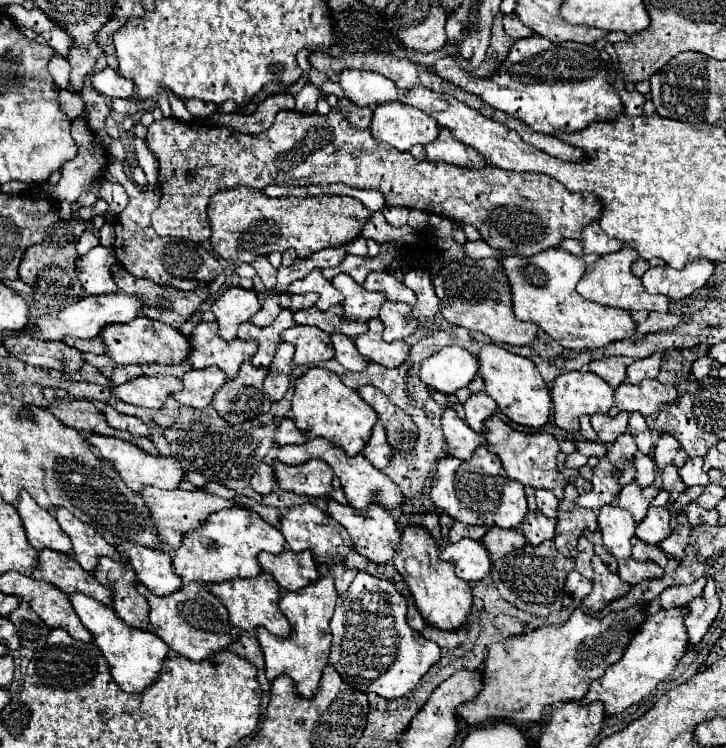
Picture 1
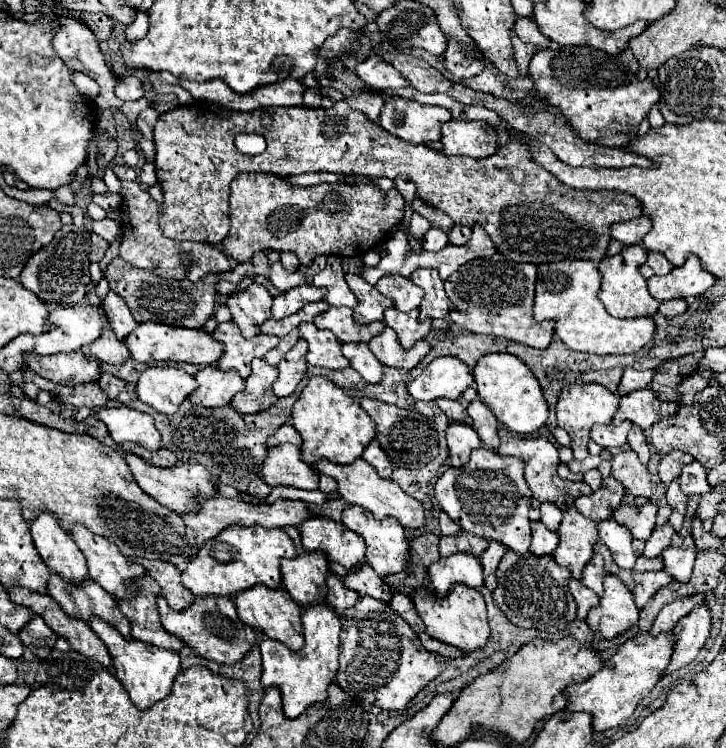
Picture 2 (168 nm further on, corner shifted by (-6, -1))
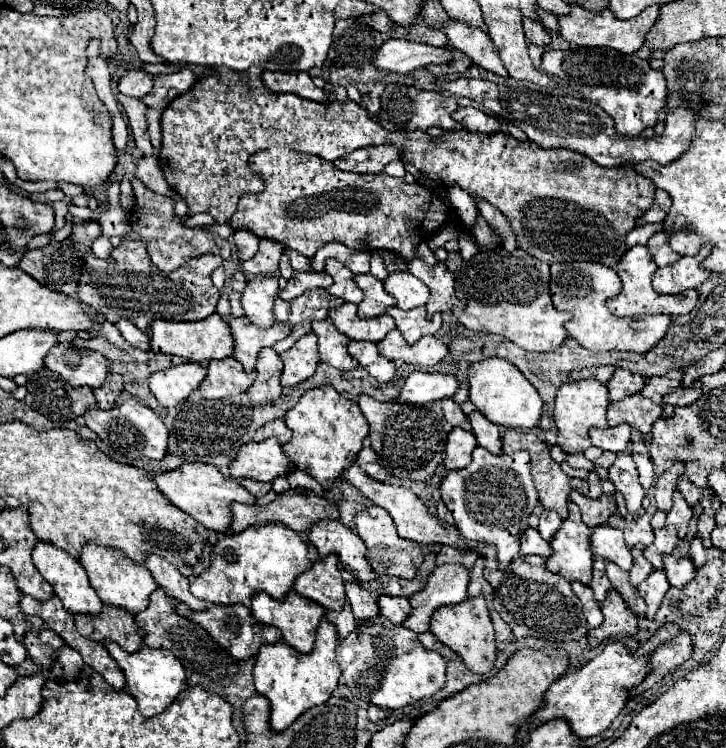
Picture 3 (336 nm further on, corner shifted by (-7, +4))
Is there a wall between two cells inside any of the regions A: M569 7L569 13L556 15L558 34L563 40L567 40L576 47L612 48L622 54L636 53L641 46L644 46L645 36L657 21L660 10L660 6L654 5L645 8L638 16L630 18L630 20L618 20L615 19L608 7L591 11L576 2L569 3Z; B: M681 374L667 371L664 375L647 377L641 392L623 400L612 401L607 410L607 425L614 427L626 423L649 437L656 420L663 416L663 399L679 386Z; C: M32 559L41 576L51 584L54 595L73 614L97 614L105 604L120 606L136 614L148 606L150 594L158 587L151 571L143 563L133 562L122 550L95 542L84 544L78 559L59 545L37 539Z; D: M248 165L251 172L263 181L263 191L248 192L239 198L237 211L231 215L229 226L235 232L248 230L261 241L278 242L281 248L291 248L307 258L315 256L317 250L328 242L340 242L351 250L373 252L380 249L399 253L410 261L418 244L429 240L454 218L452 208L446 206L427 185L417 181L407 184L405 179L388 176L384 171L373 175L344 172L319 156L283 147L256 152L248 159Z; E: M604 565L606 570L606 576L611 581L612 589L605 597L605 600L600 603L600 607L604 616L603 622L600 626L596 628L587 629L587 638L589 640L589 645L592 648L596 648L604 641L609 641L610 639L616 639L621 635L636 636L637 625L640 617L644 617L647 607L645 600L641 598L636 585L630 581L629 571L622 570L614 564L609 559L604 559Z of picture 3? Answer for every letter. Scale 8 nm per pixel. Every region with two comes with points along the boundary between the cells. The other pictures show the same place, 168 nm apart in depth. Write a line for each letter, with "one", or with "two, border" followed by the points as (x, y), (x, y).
A: one
B: two, border (640, 393), (655, 403), (663, 405)
C: two, border (79, 559), (86, 571), (91, 587), (103, 604)
D: one
E: two, border (612, 589), (618, 593), (639, 617)

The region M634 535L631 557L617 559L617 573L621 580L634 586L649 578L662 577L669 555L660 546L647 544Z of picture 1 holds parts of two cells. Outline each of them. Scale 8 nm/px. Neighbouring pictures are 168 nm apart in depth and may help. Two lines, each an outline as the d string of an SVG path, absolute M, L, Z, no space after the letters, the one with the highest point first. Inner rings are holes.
M634 535L632 537L631 544L631 557L639 561L656 562L662 568L666 567L668 563L669 555L666 555L666 552L660 548L660 546L647 544Z
M629 557L617 559L617 573L623 582L634 586L644 579L662 577L664 568L650 560L639 561Z

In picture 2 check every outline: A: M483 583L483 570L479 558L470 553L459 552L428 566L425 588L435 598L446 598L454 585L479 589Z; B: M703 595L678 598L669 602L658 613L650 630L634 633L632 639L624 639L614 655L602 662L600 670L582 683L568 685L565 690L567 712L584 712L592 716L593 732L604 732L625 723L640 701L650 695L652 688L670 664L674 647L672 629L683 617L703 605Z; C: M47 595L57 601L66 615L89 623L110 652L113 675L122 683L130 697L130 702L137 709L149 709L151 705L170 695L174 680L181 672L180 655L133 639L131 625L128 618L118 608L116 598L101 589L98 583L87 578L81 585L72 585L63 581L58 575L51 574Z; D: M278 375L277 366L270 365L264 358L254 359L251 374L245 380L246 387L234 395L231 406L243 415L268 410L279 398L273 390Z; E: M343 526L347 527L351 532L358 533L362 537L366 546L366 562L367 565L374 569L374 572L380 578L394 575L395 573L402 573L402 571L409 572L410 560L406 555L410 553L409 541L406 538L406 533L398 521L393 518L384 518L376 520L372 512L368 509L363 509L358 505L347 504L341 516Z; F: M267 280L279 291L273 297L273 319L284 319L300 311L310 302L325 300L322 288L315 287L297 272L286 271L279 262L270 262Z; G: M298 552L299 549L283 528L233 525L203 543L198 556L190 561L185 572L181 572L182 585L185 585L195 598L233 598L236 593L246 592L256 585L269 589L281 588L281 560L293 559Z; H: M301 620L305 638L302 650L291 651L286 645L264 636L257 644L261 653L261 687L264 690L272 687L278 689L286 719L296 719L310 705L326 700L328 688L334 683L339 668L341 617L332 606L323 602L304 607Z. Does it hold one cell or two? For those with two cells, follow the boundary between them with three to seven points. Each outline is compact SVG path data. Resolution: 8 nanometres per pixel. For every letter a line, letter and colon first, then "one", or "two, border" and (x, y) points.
A: one
B: two, border (646, 632), (649, 632), (654, 637), (660, 632), (671, 632)
C: two, border (89, 622), (94, 616), (97, 616), (111, 625), (125, 638), (132, 639)
D: one
E: one
F: two, border (308, 282), (293, 287), (279, 292)
G: one
H: one

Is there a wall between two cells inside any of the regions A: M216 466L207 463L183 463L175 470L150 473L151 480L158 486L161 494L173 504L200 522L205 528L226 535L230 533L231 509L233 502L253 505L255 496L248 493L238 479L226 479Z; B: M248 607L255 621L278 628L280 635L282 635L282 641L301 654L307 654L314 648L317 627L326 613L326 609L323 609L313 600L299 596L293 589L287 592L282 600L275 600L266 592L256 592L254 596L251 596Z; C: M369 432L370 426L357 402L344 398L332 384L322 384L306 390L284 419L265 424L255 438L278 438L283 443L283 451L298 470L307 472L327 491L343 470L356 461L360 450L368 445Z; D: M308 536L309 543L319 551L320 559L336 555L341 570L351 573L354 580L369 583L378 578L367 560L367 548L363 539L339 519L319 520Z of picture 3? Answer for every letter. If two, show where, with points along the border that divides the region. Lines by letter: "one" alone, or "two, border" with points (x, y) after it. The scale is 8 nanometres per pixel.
A: one
B: one
C: two, border (284, 419), (283, 421), (290, 430), (291, 436), (289, 440), (283, 443)
D: one

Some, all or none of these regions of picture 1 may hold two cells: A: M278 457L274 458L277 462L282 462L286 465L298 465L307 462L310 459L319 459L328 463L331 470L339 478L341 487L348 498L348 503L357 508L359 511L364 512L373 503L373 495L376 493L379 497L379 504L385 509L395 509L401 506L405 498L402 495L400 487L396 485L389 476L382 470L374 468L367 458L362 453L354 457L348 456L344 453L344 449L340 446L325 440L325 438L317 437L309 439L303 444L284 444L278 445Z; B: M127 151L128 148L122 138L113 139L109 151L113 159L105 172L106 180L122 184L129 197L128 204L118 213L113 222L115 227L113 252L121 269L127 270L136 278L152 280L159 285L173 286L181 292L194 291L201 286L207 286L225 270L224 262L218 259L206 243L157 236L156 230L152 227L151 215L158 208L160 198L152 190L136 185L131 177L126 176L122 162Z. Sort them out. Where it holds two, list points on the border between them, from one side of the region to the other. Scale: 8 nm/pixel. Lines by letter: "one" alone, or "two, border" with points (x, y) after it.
A: one
B: one

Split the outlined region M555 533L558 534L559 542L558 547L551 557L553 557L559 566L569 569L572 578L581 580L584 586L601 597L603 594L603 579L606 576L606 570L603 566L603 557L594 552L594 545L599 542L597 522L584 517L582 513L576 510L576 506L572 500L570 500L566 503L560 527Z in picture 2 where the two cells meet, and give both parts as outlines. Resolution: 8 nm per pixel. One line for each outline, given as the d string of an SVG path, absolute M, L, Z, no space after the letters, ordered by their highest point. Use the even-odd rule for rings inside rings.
M570 500L555 533L559 542L551 557L559 566L569 569L572 578L581 580L583 569L595 554L594 545L599 542L597 522L584 517Z
M594 554L585 569L583 569L583 577L581 578L582 584L594 591L599 597L603 594L603 579L606 576L603 562L603 557L600 554Z

